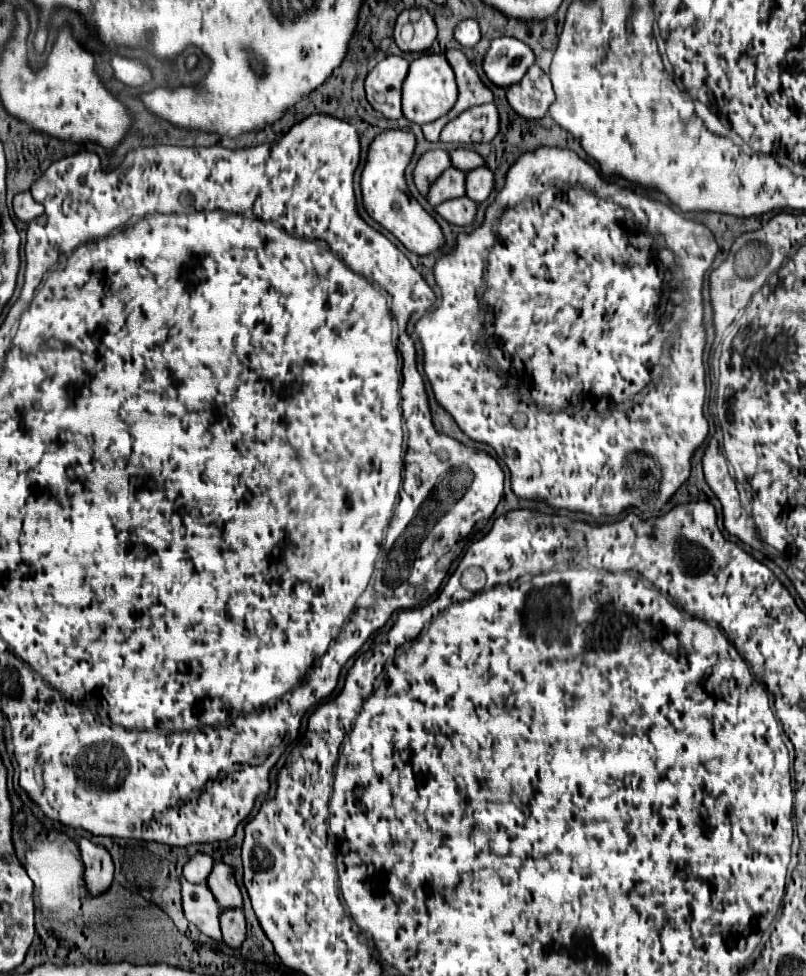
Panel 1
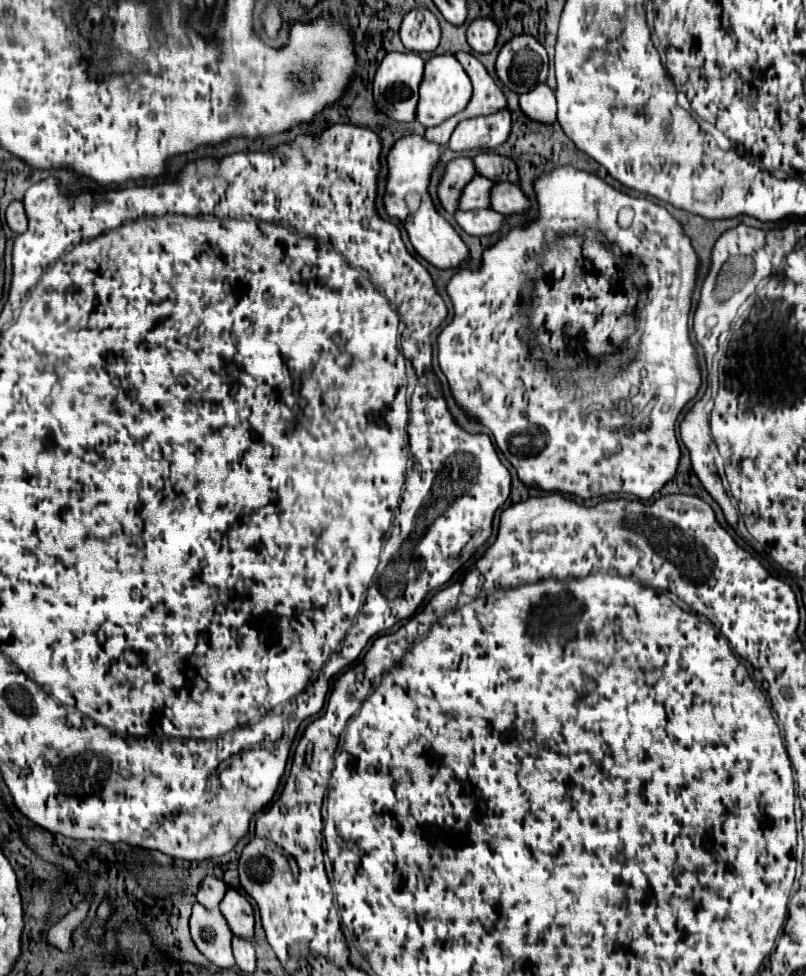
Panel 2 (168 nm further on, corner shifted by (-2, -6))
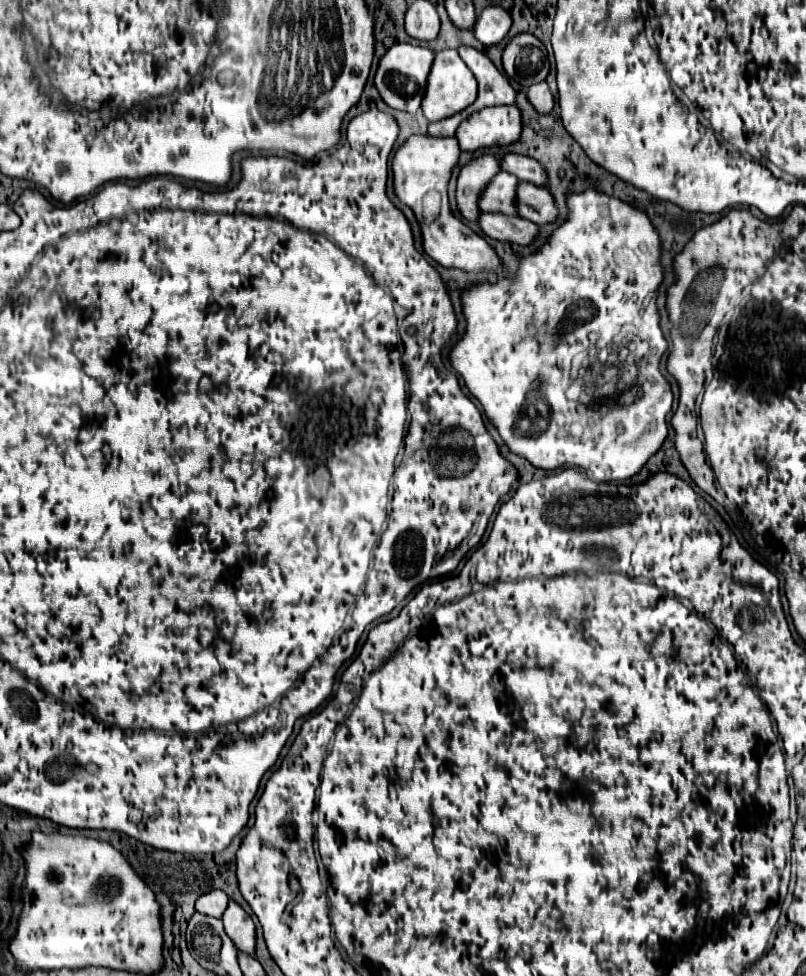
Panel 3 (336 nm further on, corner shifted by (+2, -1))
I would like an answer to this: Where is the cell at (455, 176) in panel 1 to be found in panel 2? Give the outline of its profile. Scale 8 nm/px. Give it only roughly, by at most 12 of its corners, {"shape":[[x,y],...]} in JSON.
{"shape":[[473,177],[461,191],[459,209],[489,207],[491,179]]}

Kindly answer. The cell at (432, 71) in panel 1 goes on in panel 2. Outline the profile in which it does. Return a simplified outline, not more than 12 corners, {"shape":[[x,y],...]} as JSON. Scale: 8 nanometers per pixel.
{"shape":[[455,55],[425,61],[417,121],[435,127],[463,111],[471,81]]}

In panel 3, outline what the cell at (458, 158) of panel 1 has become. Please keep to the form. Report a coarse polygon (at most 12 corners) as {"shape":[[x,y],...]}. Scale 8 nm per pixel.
{"shape":[[519,154],[501,156],[505,172],[523,182],[545,186],[537,160]]}

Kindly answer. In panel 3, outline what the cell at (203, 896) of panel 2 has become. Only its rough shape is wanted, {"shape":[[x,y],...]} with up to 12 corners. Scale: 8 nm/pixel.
{"shape":[[213,890],[197,900],[197,912],[221,918],[227,908],[225,892]]}

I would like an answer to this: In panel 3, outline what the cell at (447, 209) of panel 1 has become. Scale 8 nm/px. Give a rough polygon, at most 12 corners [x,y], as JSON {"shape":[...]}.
{"shape":[[485,214],[479,226],[489,238],[529,246],[539,226],[505,214]]}

